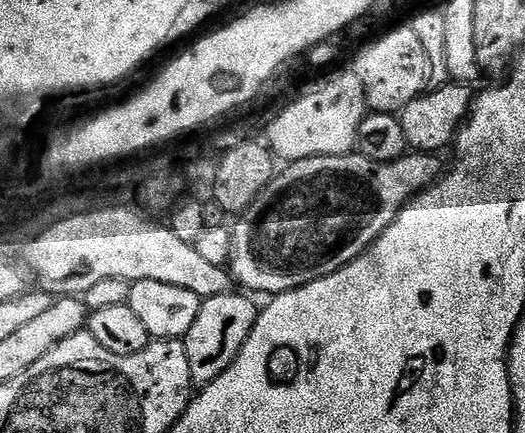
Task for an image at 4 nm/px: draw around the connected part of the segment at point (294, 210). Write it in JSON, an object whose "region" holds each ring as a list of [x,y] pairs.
{"region":[[[360,153],[320,155],[288,164],[285,172],[274,174],[273,180],[255,197],[251,206],[236,216],[232,224],[233,244],[227,268],[246,292],[262,291],[265,297],[294,291],[311,281],[319,281],[351,261],[355,261],[395,221],[409,200],[432,187],[443,174],[442,156],[437,153],[407,153],[390,163],[372,163]]]}

